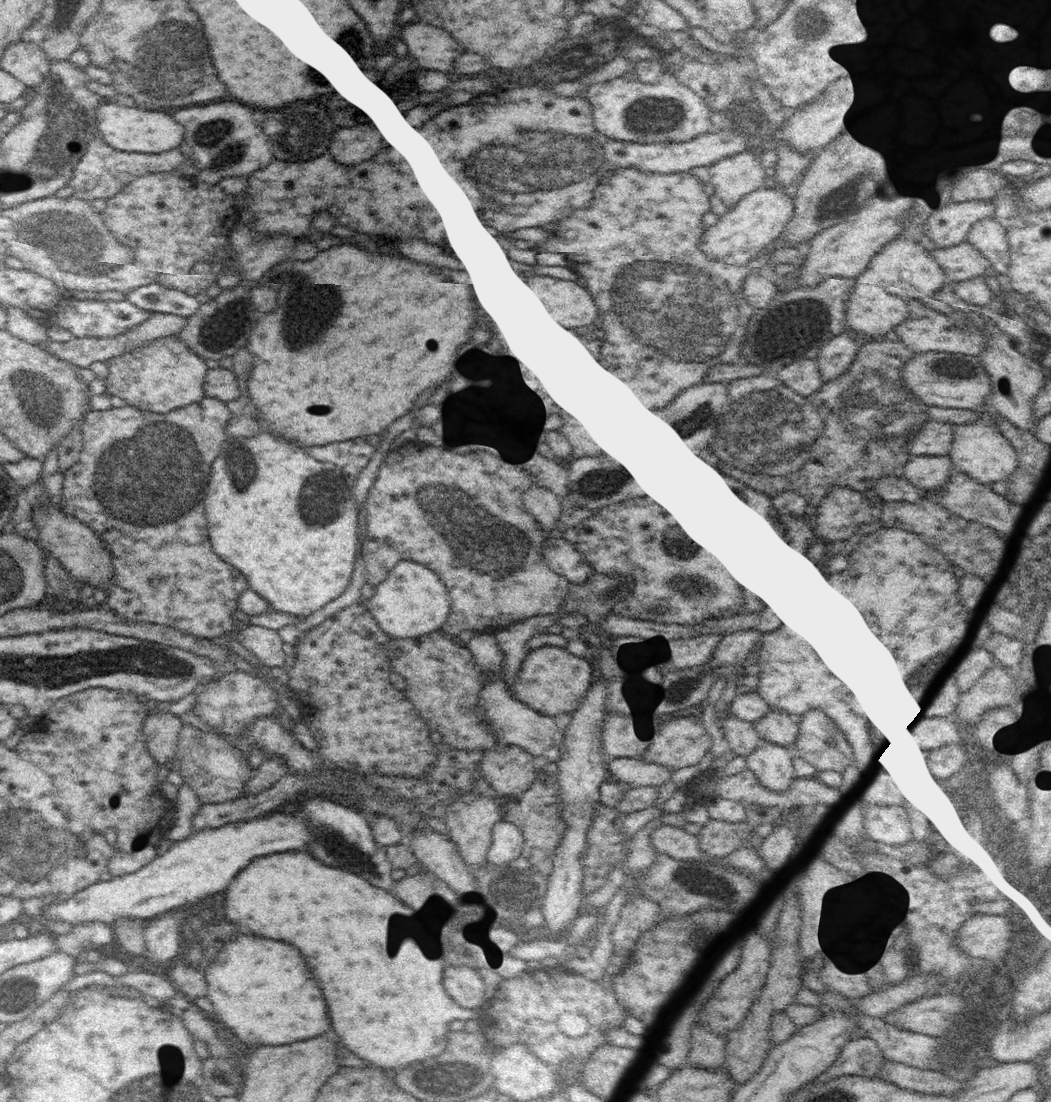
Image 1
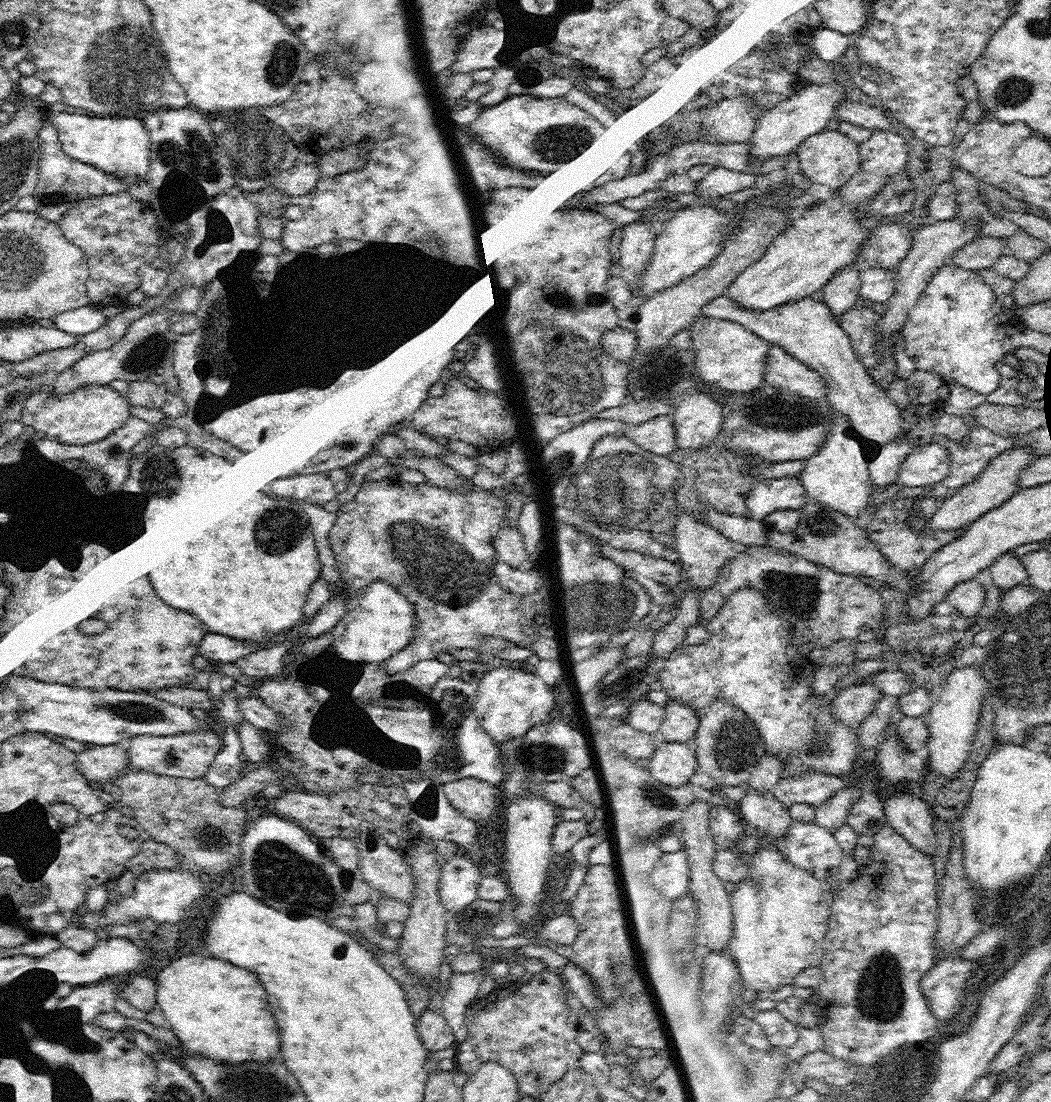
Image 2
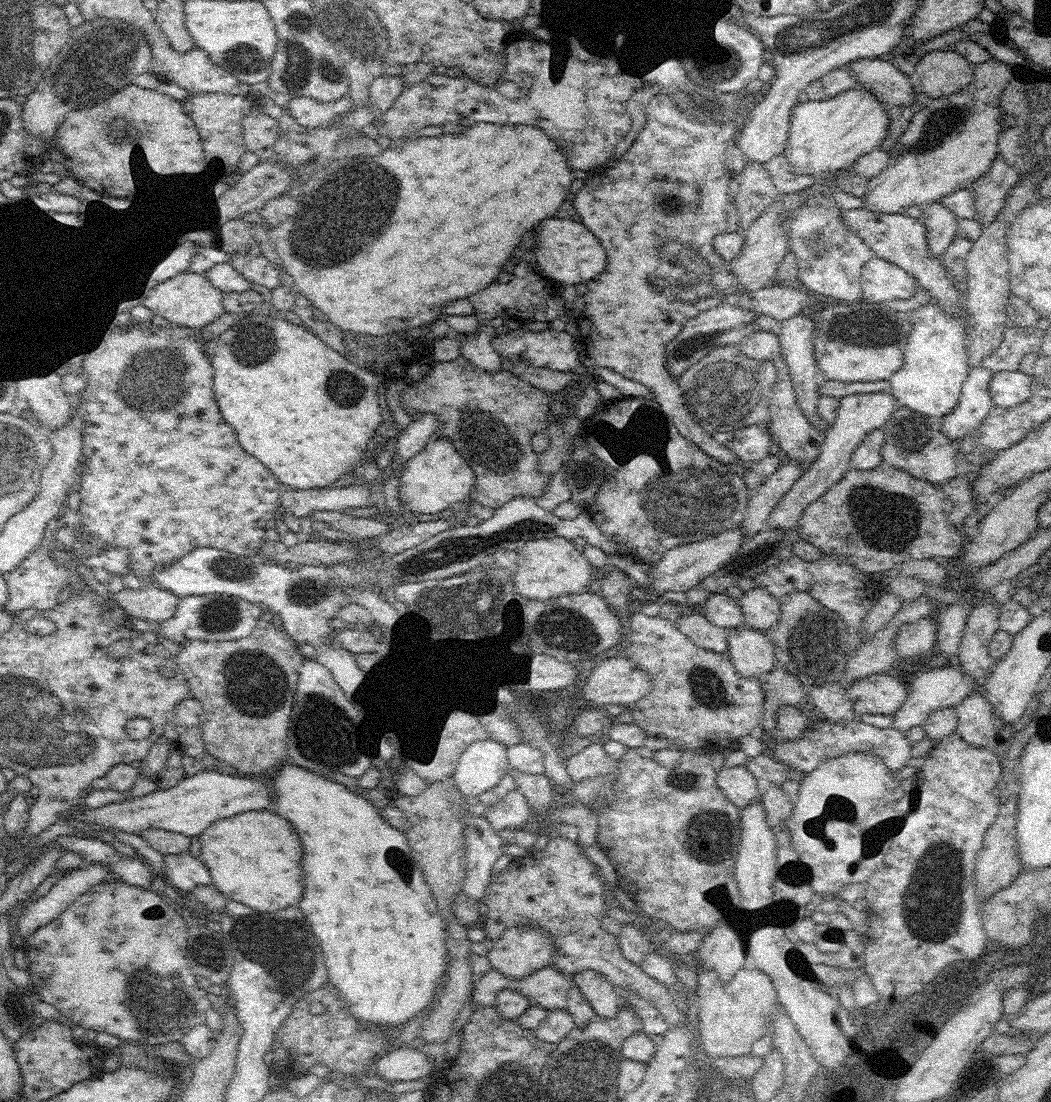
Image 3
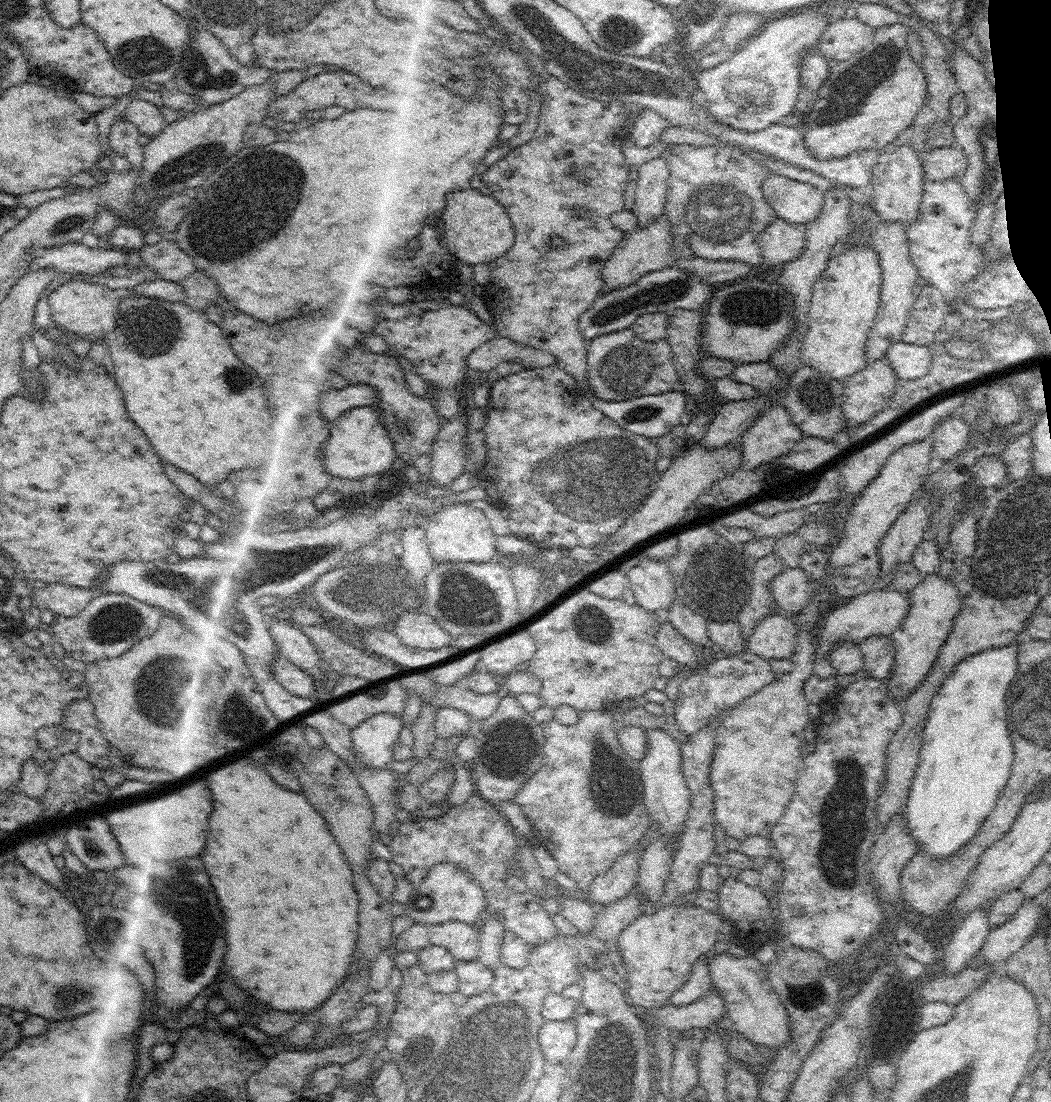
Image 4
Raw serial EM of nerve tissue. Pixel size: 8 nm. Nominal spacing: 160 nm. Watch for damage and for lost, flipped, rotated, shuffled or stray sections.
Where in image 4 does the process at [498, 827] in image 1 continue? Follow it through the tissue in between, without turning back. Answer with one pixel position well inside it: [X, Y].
[374, 741]

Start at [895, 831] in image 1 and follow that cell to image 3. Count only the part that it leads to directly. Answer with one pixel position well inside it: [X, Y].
[823, 740]

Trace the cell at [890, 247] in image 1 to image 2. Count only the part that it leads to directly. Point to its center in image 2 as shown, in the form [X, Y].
[807, 329]

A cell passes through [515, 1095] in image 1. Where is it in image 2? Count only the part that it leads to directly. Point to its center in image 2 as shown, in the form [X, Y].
[491, 1092]

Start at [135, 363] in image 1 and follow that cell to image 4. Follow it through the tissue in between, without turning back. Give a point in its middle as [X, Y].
[86, 308]

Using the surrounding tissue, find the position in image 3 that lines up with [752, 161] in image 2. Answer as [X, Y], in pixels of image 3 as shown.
[866, 75]

